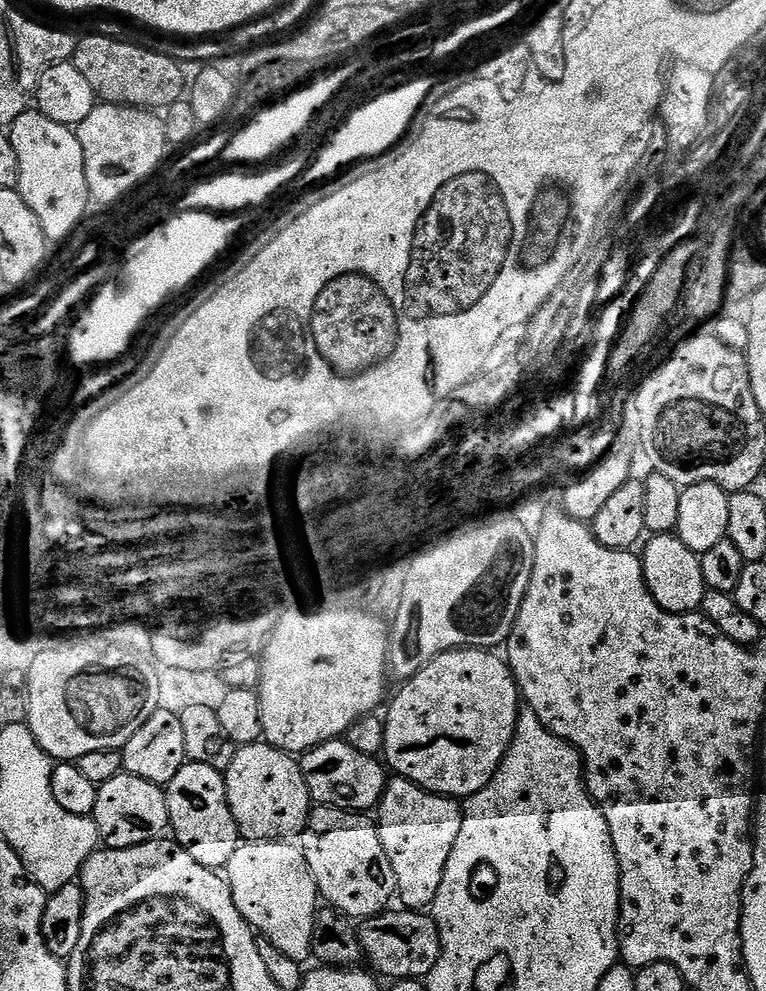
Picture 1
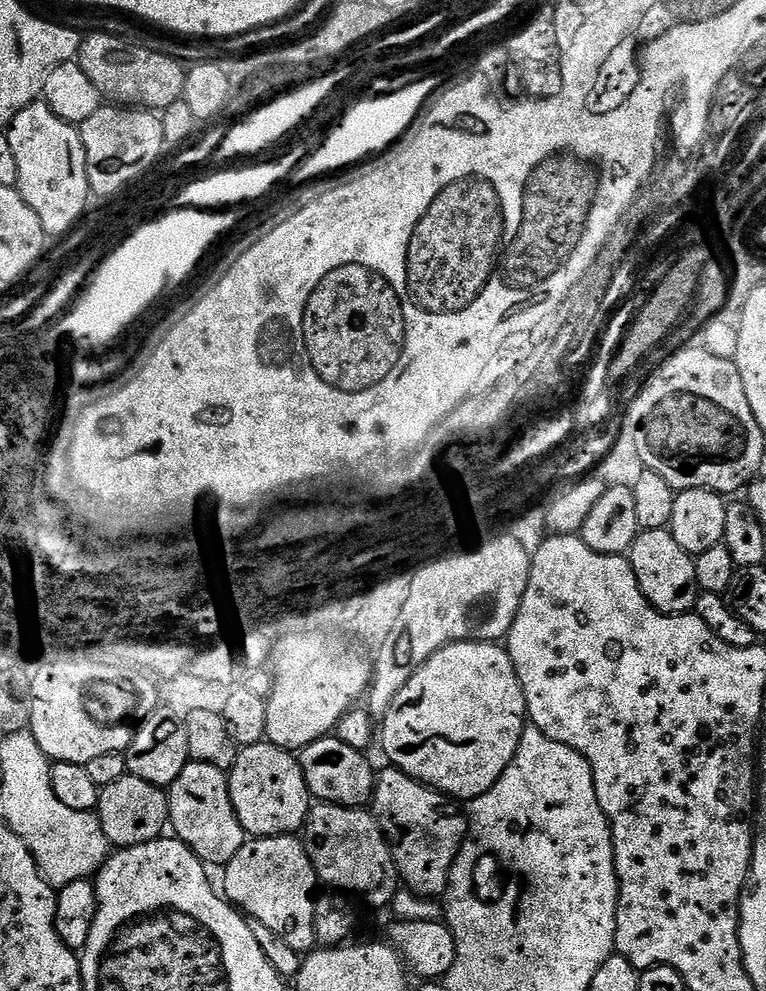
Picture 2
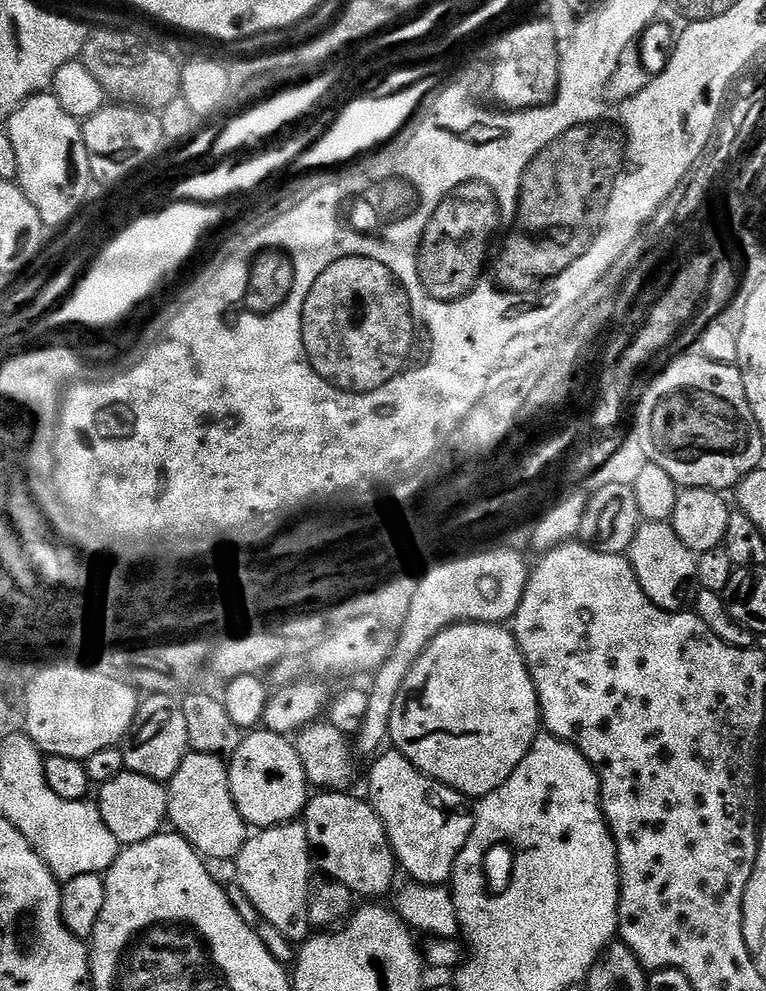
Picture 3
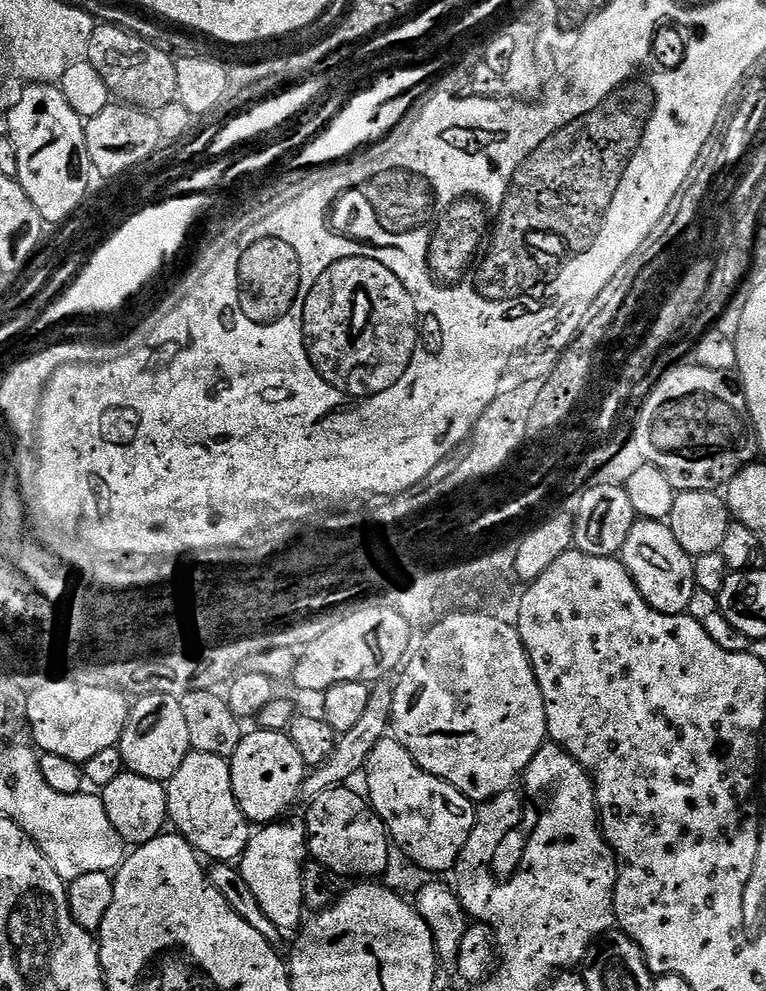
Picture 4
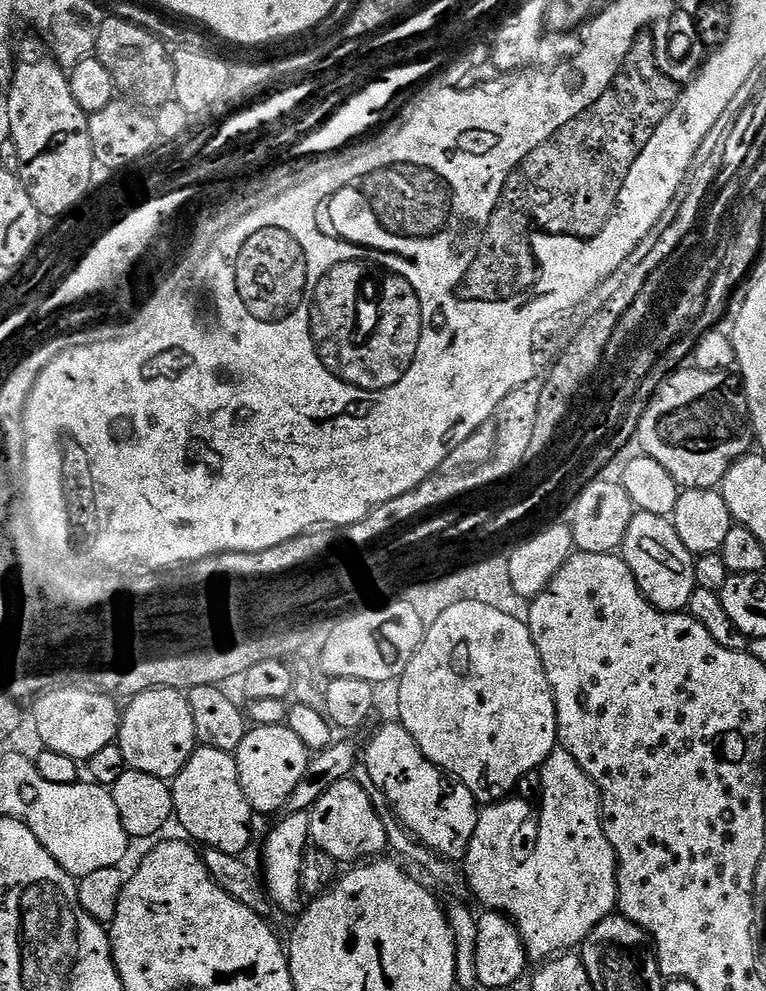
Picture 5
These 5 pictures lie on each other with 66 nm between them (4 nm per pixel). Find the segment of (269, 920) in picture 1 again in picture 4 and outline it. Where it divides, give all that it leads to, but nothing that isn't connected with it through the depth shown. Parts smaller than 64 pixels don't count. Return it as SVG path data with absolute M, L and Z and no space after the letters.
M281 818L274 824L257 827L238 861L246 886L250 886L254 898L258 898L266 918L281 930L299 929L306 920L302 874L308 856L308 826L303 819L292 819Z

